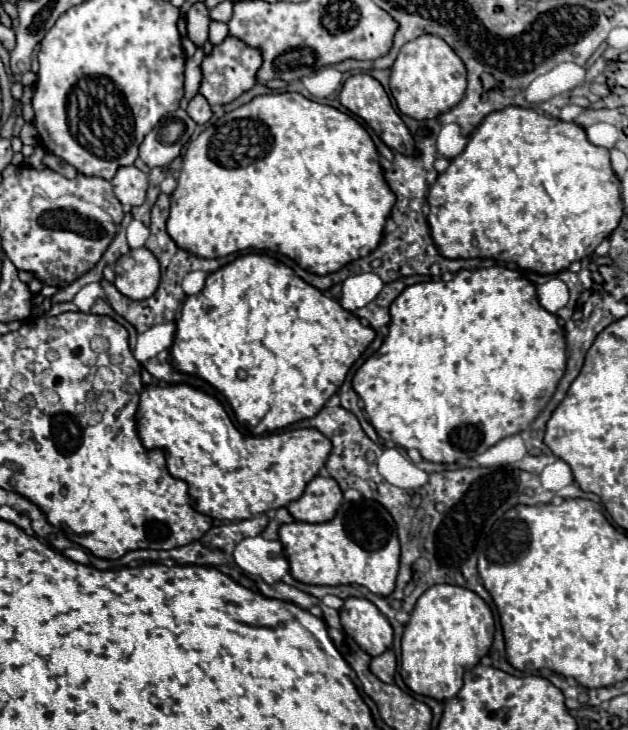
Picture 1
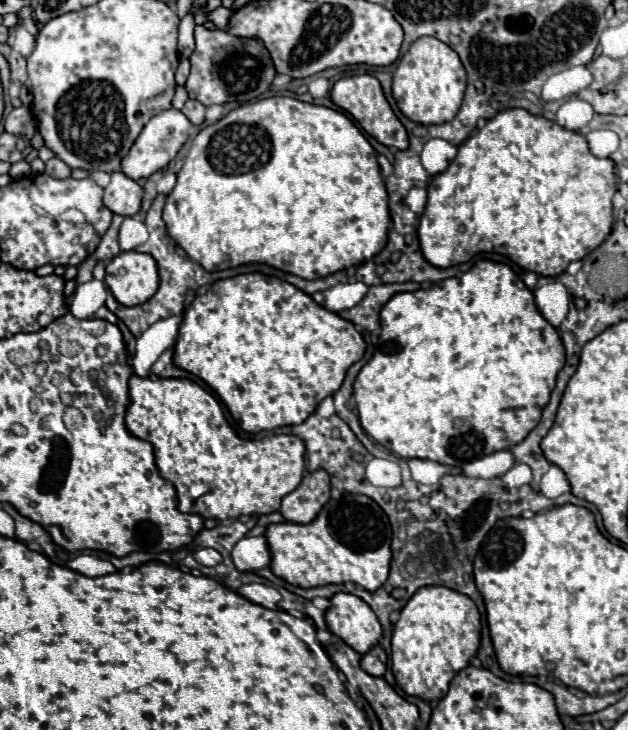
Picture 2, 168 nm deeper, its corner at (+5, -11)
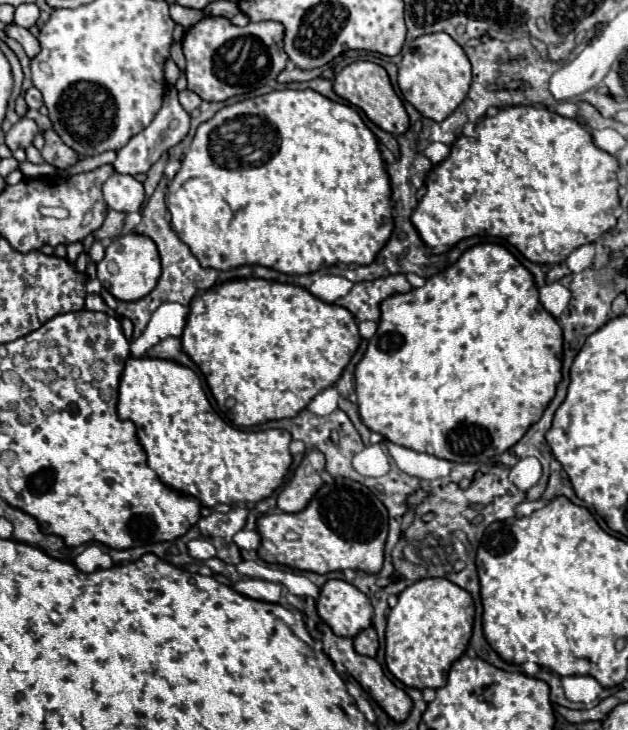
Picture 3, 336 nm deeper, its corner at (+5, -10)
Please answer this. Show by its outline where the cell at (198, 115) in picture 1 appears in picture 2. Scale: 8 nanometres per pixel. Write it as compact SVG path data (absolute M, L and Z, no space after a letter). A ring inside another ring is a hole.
M187 100L185 106L181 108L181 112L183 112L195 126L203 124L203 120L205 120L205 106L203 106L199 100Z

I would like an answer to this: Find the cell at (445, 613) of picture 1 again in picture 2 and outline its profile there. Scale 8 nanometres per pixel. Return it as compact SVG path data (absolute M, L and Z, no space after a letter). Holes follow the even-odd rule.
M445 586L419 588L399 614L391 638L391 670L405 694L441 700L455 672L463 670L479 650L481 616L475 602Z

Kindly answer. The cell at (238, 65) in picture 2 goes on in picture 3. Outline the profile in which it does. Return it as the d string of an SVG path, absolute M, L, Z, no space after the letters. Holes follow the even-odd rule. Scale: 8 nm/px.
M203 17L183 39L187 89L195 91L203 101L227 101L273 83L287 63L281 41L283 27L275 21L235 27L225 17Z

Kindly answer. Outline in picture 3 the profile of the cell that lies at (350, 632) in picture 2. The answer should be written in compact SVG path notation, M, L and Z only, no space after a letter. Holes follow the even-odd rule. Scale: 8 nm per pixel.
M327 581L317 599L317 613L339 637L353 639L363 627L373 625L371 601L351 583Z

